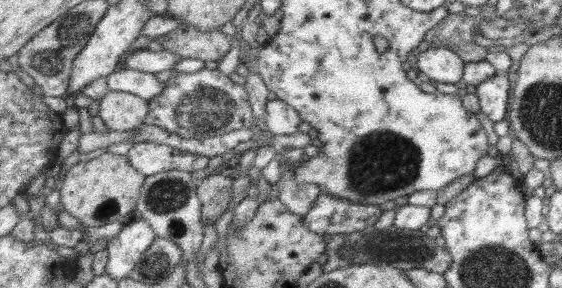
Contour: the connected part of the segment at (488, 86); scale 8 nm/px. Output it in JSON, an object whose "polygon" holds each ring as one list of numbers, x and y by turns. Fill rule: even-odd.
{"polygon":[[498,73,493,78,479,83,476,94,481,103,480,113,492,122,502,121,508,115,508,91,510,81,506,73]]}

